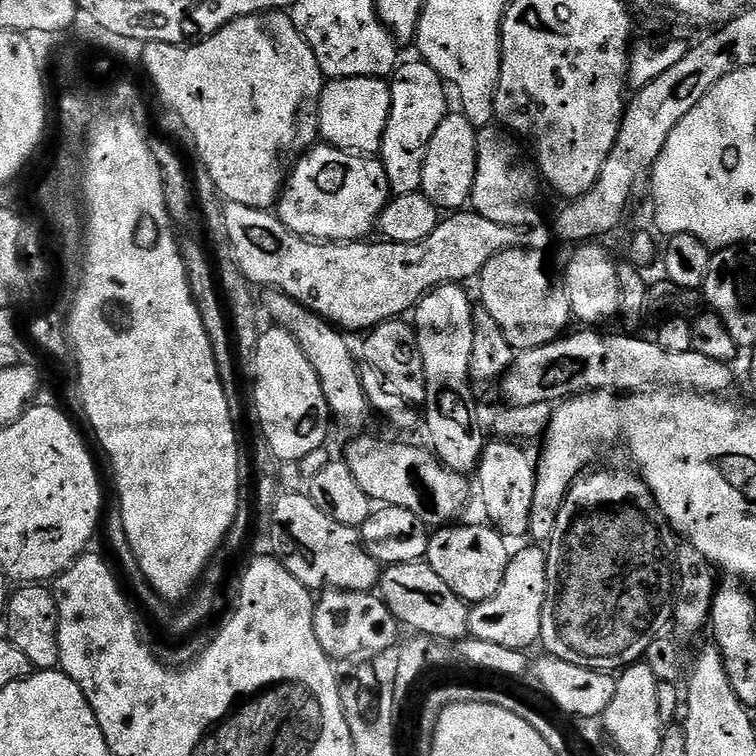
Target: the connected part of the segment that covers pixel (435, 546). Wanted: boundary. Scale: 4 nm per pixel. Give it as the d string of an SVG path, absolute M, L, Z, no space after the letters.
M464 523L444 526L431 533L426 562L434 574L438 574L438 578L442 578L450 590L454 590L454 594L475 606L498 594L498 586L502 586L502 578L510 559L509 541L487 523Z

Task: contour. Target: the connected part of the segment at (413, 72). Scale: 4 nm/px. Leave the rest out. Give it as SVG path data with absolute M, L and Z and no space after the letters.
M423 62L401 63L390 80L392 105L378 158L384 163L392 196L405 196L420 191L426 150L434 130L449 115L446 85L431 66Z

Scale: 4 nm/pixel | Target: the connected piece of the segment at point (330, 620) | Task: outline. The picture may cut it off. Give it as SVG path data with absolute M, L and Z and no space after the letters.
M334 588L319 593L314 614L314 630L318 634L318 642L322 642L322 650L326 650L326 654L333 661L340 662L352 660L355 656L373 658L387 648L397 647L402 625L379 595Z

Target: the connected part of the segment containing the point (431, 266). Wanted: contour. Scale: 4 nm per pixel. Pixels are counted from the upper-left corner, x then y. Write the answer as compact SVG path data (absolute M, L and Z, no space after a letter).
M231 202L225 203L224 217L232 256L249 284L286 294L349 333L359 328L371 330L387 320L403 317L403 312L411 313L422 296L441 284L463 285L471 276L479 277L486 262L502 250L532 248L547 253L552 244L552 236L544 226L506 226L490 222L490 218L482 218L474 210L445 215L434 234L417 244L317 242L291 232L271 211Z

